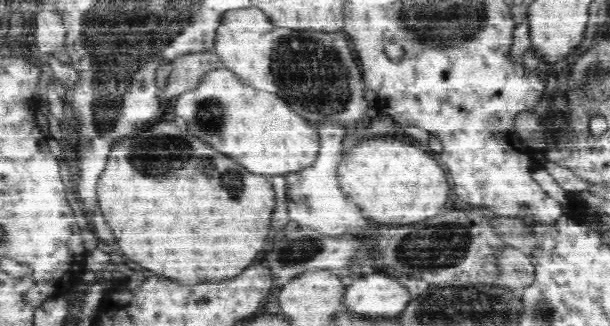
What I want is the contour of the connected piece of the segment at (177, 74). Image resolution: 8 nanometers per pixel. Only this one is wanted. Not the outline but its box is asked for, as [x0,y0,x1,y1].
[158,48,225,99]

